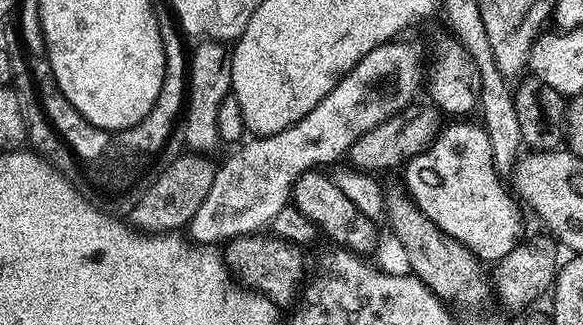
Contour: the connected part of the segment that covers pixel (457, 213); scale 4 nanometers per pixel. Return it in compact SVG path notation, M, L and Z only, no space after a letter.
M449 122L440 129L433 143L419 155L408 160L403 168L405 173L404 191L409 197L451 238L455 238L463 246L467 246L482 262L496 262L503 259L511 250L522 243L521 212L517 209L518 201L511 195L510 189L503 185L503 177L495 170L495 162L491 158L491 142L487 138L484 127L480 123Z

